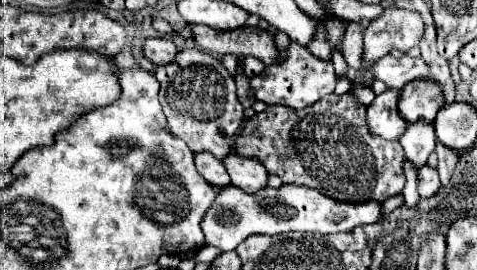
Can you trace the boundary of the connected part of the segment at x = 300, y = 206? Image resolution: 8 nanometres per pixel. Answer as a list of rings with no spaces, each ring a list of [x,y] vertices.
[[[233,185],[217,191],[217,201],[209,207],[201,221],[201,231],[205,235],[205,245],[213,245],[221,251],[233,251],[249,235],[281,235],[281,233],[341,233],[351,231],[359,225],[377,223],[383,219],[383,209],[379,201],[365,201],[365,205],[353,205],[347,201],[333,201],[317,189],[299,185],[281,185],[279,189],[265,187],[257,193],[239,191]]]

